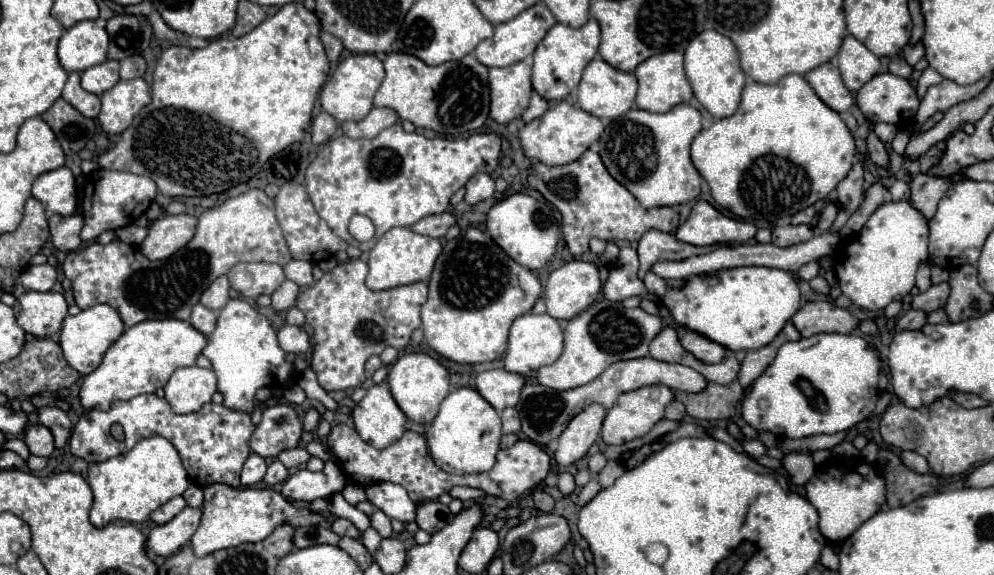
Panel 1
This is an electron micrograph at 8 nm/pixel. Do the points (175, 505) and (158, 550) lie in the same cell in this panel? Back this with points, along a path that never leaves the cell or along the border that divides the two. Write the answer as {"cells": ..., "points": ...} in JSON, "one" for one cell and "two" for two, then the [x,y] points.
{"cells":"two","points":[[153,525],[166,524],[186,507]]}

